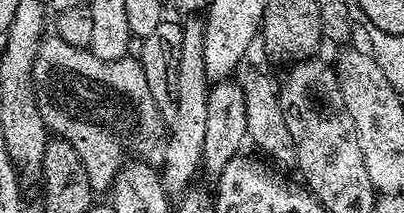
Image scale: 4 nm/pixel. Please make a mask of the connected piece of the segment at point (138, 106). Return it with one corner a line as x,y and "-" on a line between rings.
51,35
40,44
39,56
35,59
35,66
31,68
31,80
35,83
41,119
48,134
54,135
58,140
68,141
73,151
81,155
81,163
85,163
92,190
110,190
120,169
131,157
130,153
151,153
155,144
157,149
164,140
164,119
157,111
157,103
153,103
149,83
145,80
145,71
134,56
128,55
120,61
97,59
90,48
70,46
62,38

